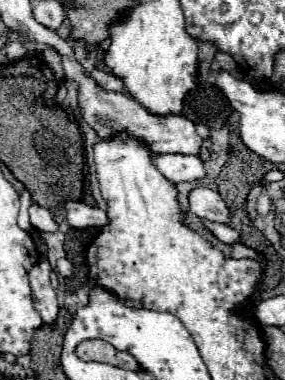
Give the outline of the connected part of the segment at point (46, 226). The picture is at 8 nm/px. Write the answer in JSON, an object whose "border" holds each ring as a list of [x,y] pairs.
{"border":[[[31,205],[29,207],[29,215],[31,215],[31,225],[43,233],[55,233],[59,227],[53,219],[53,215],[49,213],[49,209],[43,209],[39,205]]]}

